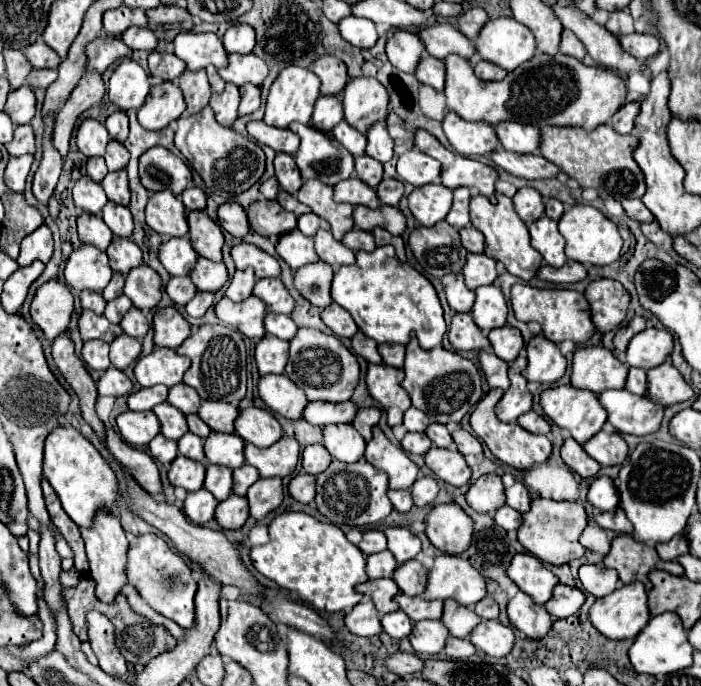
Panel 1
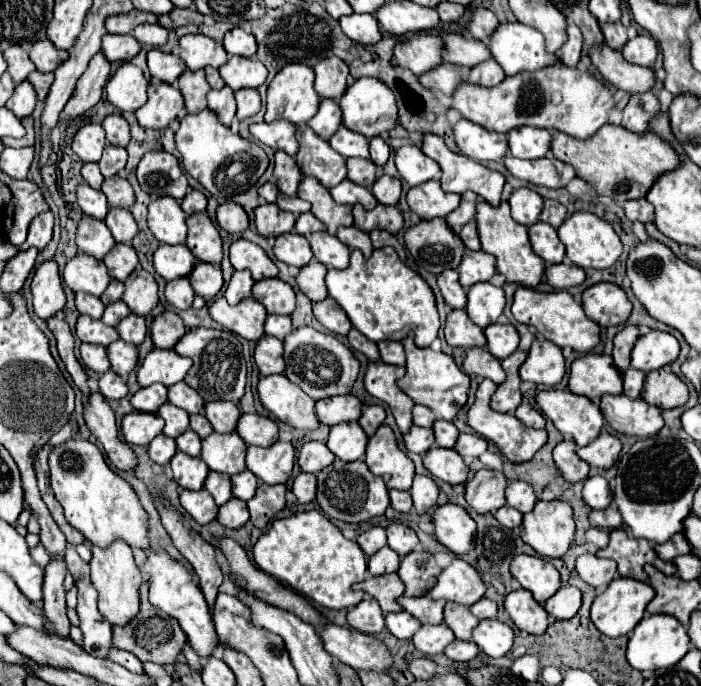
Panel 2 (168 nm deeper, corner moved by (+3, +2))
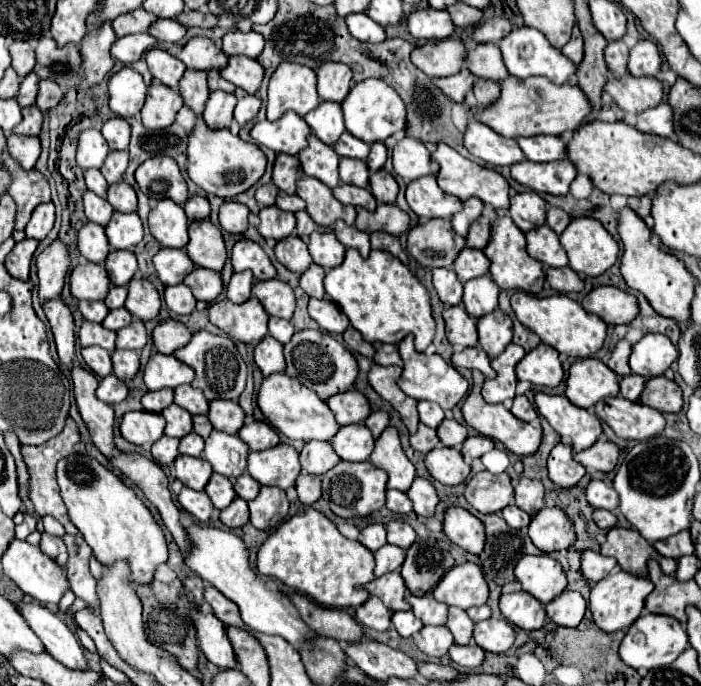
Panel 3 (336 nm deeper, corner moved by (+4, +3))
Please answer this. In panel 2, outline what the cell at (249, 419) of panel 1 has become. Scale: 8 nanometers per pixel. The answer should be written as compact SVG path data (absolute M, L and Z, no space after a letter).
M241 414L239 422L237 422L237 434L245 440L245 444L253 444L253 446L263 446L265 448L265 446L275 444L279 428L267 416Z

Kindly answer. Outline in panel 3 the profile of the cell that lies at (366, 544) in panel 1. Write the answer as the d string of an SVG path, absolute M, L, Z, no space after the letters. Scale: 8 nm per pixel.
M372 523L372 525L364 527L364 529L360 531L358 541L360 541L364 547L368 547L370 551L380 549L382 545L386 545L386 529L384 529L384 525L382 525L382 523Z

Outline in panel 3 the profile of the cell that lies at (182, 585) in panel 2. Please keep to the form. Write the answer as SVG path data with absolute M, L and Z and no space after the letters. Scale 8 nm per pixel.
M198 609L192 611L194 625L198 629L198 647L200 651L218 665L220 669L234 669L236 663L236 653L232 651L232 643L226 635L224 623L216 619L214 615L204 615Z

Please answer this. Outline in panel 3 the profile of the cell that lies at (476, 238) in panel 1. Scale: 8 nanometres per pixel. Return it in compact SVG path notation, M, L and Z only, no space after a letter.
M478 217L470 227L470 233L466 237L466 247L484 249L490 241L490 229L492 229L492 223L486 217Z

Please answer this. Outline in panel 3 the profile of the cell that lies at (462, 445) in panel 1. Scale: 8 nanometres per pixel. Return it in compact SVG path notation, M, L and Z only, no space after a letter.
M478 435L478 437L468 437L464 441L464 447L462 447L462 455L464 455L464 461L470 463L472 459L476 457L482 457L484 453L492 451L494 449L494 441L484 437L484 435Z

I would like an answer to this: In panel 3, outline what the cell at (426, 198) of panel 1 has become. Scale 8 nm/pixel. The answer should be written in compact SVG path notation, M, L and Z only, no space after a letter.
M424 175L410 181L406 187L406 201L420 219L450 219L454 213L462 211L462 201L440 191L434 175Z

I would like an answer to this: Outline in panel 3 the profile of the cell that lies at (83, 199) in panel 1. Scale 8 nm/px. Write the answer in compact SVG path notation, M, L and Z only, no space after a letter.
M86 191L86 195L84 195L84 209L86 209L88 221L98 223L102 227L106 227L106 223L110 221L110 217L114 213L112 205L106 199L102 199L98 195L92 195L92 191Z

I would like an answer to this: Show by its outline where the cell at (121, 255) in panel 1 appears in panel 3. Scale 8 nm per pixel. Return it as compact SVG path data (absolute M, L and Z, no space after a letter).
M114 249L108 255L104 267L110 275L110 281L114 285L122 285L122 287L126 287L130 283L130 279L134 277L134 273L138 271L136 255L132 251L118 251L118 249Z

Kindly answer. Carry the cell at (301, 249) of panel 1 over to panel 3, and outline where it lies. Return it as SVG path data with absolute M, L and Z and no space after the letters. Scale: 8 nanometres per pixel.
M290 235L290 237L282 239L282 241L278 241L274 251L276 251L276 259L286 269L290 269L294 273L304 273L312 263L308 247L298 235Z

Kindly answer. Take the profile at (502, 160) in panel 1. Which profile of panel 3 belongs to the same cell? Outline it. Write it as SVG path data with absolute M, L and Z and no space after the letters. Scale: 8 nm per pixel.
M562 159L556 163L522 161L512 165L512 177L520 185L550 195L566 195L576 173L578 171L570 159Z

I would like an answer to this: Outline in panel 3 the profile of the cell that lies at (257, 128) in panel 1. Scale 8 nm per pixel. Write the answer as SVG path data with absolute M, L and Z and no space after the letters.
M286 111L278 121L260 121L250 131L252 139L276 153L298 155L308 145L310 127L294 111Z

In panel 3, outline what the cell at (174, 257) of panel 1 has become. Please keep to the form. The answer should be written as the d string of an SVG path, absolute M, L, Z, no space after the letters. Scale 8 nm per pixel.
M160 249L154 255L154 267L164 285L178 285L196 265L184 249Z

